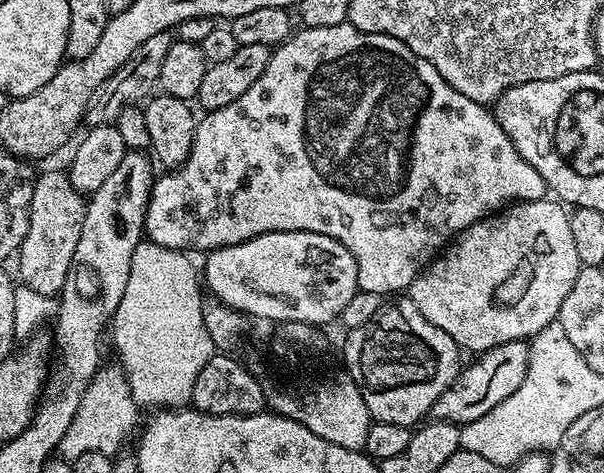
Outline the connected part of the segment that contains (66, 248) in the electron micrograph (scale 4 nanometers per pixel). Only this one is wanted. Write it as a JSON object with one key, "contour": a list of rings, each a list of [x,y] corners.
{"contour":[[[66,171],[47,172],[38,177],[33,190],[33,202],[29,210],[29,230],[17,253],[19,276],[24,285],[37,294],[55,298],[65,286],[65,278],[71,269],[73,250],[77,250],[77,238],[81,238],[81,222],[87,213],[84,193],[77,191]]]}

